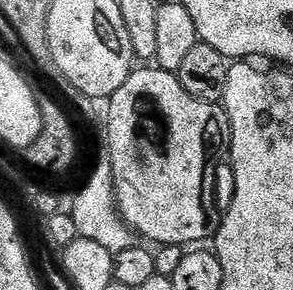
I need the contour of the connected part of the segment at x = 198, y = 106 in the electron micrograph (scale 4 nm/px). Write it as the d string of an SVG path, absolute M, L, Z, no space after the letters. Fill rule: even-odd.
M161 68L135 69L134 73L128 76L128 80L124 80L124 84L120 84L117 92L108 99L108 106L110 106L110 111L106 114L106 146L110 149L108 160L112 164L114 191L118 195L118 210L122 214L122 219L128 223L135 235L142 237L143 234L147 238L147 240L145 239L147 243L158 242L159 247L181 246L186 248L191 244L205 243L202 241L206 237L206 241L211 237L212 231L220 218L220 206L218 210L218 170L214 167L214 158L220 157L221 154L223 157L224 147L228 142L230 118L226 115L226 107L216 102L205 102L196 96L192 96L184 88L184 84L180 84L177 73Z

